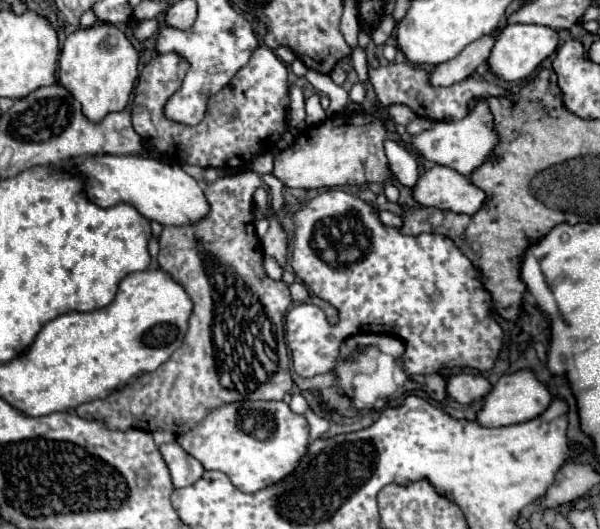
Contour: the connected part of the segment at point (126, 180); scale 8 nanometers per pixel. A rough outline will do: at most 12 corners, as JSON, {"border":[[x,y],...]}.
{"border":[[139,155],[89,157],[99,207],[133,205],[145,219],[193,225],[209,213],[179,165]]}

